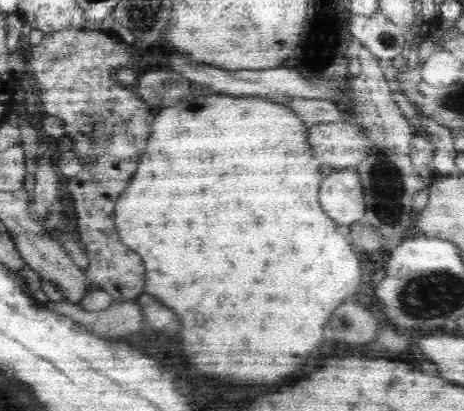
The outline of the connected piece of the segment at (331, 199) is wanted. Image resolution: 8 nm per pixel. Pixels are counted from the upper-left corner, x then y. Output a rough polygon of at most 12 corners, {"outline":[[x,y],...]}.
{"outline":[[354,168],[334,170],[320,186],[320,204],[338,224],[365,215]]}

